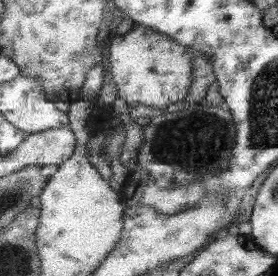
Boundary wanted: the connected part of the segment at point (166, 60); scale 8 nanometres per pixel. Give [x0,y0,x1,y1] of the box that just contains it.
[107,25,195,109]

